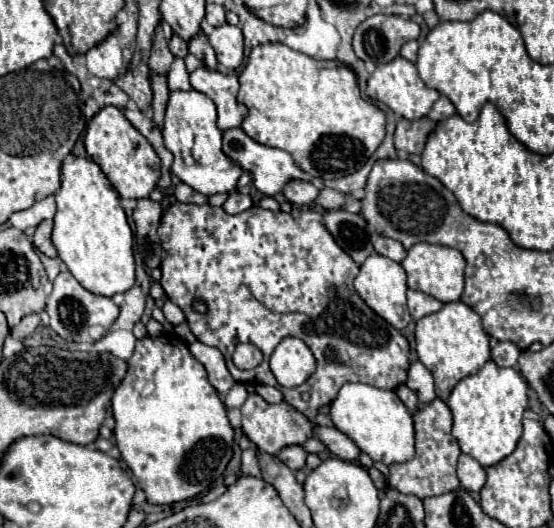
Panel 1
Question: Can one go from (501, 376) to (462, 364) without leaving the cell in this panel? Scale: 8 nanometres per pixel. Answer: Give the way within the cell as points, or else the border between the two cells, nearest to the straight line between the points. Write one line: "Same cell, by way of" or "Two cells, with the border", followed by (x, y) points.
Two cells, with the border (446, 402), (449, 400), (455, 385), (463, 377), (473, 375), (487, 361), (492, 360)

